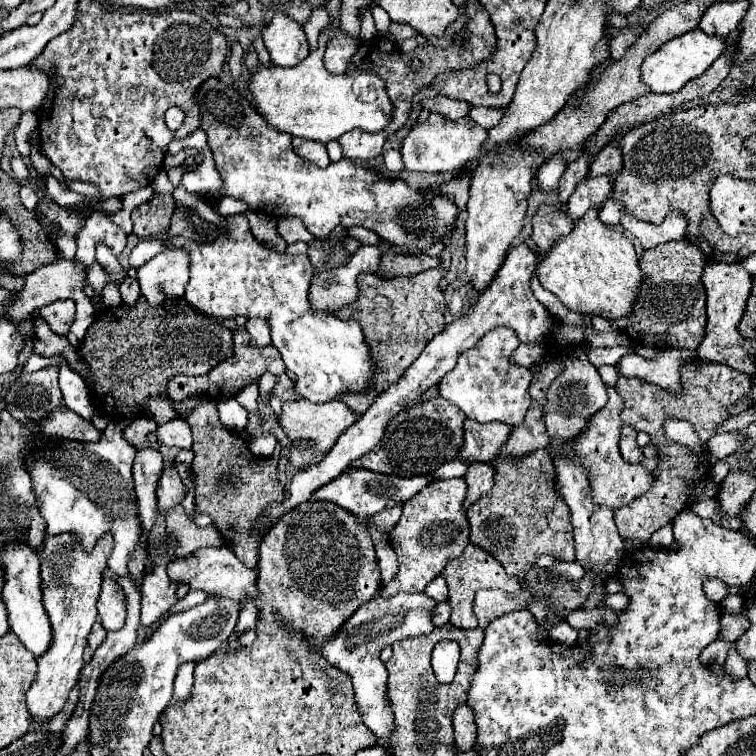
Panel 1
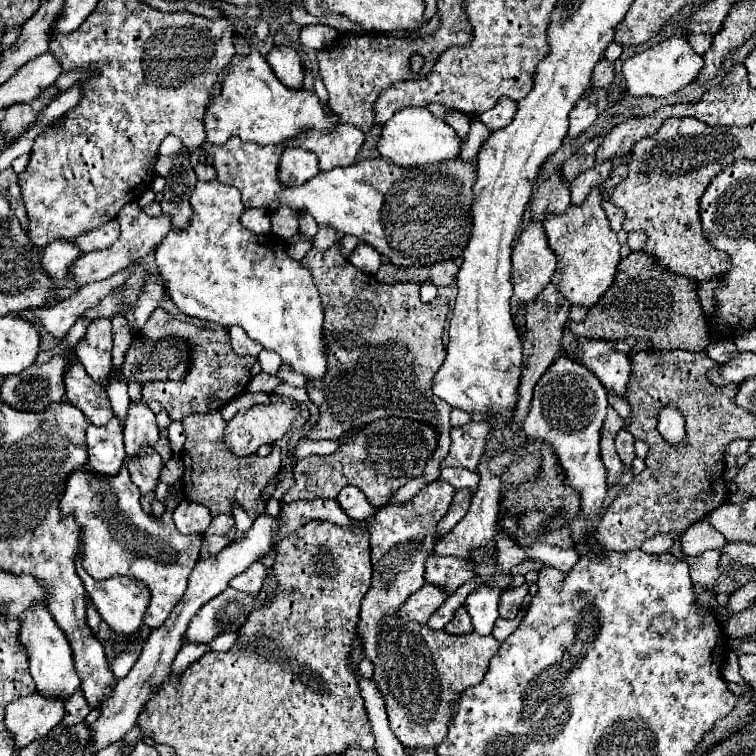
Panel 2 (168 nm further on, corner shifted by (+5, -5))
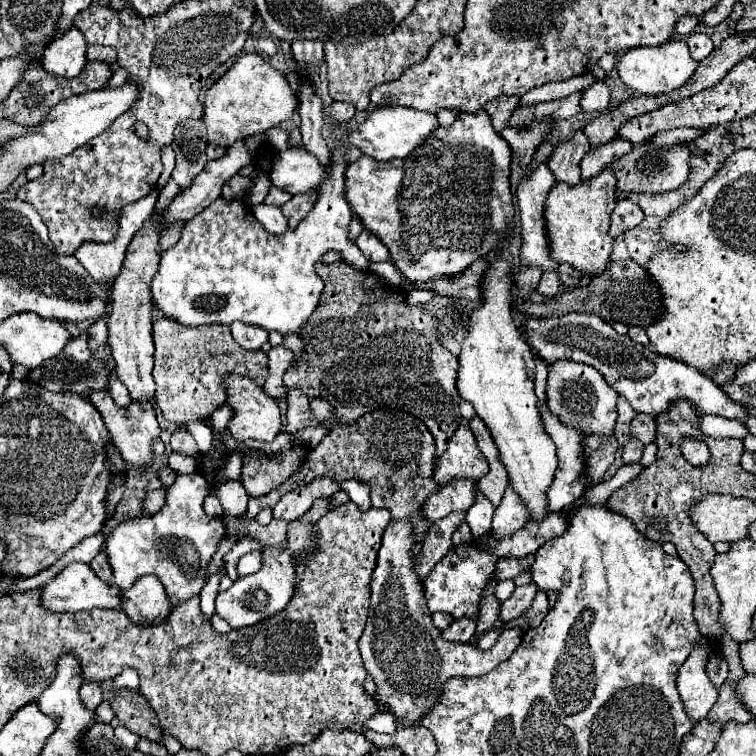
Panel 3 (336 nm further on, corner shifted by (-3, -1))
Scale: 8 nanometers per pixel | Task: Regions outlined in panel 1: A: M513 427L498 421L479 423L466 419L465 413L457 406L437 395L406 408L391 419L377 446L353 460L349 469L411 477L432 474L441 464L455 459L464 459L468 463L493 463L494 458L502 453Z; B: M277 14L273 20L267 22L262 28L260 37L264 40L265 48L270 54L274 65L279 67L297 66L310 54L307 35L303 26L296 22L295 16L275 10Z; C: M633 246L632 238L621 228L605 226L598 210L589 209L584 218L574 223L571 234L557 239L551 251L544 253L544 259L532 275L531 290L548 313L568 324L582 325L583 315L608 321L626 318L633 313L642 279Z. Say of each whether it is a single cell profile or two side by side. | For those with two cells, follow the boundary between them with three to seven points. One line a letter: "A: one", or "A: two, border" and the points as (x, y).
A: two, border (466, 419), (463, 423), (464, 439), (459, 450), (460, 458)
B: one
C: two, border (536, 271), (538, 281), (549, 292), (568, 309), (577, 311), (582, 315)

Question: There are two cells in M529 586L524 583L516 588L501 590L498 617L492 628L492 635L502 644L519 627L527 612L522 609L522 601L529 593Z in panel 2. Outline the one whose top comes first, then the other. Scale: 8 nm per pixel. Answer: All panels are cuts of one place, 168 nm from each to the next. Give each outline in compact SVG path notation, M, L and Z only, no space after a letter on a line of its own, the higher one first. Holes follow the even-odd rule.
M524 583L516 588L507 588L501 590L501 597L499 599L498 616L503 619L514 619L521 609L522 601L525 595L529 593L529 586Z
M521 607L520 611L518 611L518 615L516 615L514 619L505 620L500 616L497 617L496 622L493 625L491 634L498 641L498 643L502 644L510 634L516 631L516 628L519 627L526 613L527 612L525 612Z

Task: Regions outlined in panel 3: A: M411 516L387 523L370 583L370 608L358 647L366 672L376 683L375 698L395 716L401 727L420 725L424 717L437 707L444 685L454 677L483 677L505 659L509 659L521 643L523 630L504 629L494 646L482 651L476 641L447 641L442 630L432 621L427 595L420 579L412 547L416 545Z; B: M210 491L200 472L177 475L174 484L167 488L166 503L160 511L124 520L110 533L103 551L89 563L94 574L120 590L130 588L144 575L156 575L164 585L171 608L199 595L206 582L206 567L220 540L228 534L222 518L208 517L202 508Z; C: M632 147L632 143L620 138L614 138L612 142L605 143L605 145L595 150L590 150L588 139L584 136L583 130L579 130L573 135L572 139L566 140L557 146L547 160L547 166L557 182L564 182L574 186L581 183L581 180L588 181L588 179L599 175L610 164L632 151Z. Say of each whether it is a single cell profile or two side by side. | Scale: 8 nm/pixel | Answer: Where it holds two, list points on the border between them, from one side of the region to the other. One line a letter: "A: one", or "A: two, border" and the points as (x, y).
A: one
B: two, border (103, 550), (105, 551), (115, 585)
C: two, border (589, 149), (579, 163), (581, 179)

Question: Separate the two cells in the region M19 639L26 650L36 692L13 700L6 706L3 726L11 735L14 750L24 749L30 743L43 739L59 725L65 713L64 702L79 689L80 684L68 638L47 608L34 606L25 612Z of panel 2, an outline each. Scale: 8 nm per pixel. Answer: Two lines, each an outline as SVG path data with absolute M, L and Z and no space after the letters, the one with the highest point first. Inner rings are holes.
M34 606L25 612L25 617L21 620L19 639L26 650L36 692L43 697L66 702L79 689L80 682L68 638L47 608Z
M35 692L8 703L3 726L11 735L14 750L20 750L48 735L62 721L64 713L63 701Z

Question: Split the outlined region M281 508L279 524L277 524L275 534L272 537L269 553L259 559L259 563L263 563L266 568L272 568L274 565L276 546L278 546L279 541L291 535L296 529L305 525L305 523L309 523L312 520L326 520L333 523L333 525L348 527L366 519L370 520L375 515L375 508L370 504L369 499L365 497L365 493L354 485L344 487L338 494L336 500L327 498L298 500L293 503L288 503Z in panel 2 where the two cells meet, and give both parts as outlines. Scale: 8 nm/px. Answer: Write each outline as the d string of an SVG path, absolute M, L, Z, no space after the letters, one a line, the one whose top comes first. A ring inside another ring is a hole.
M354 485L344 487L338 494L336 502L354 523L370 520L375 515L375 508L365 497L365 493Z
M318 498L311 500L298 500L281 507L279 524L272 537L269 553L259 559L264 567L272 568L276 557L276 546L279 541L291 535L296 529L312 520L326 520L333 525L342 527L353 526L354 522L344 513L340 504L334 499Z

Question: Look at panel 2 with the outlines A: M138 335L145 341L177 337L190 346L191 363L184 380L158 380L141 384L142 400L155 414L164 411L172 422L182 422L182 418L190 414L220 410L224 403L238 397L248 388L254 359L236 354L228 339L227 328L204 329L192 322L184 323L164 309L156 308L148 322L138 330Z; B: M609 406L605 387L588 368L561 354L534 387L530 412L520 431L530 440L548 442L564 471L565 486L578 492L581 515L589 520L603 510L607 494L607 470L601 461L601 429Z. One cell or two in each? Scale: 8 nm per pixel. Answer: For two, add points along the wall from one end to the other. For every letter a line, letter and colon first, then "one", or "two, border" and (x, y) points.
A: one
B: one

